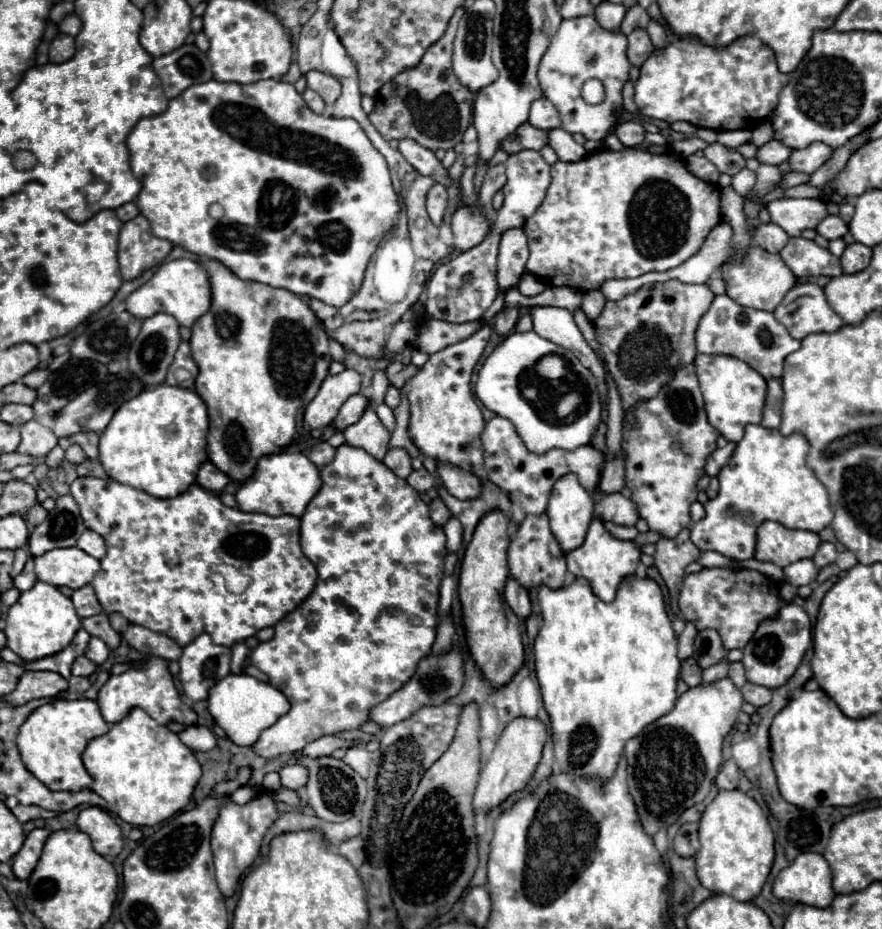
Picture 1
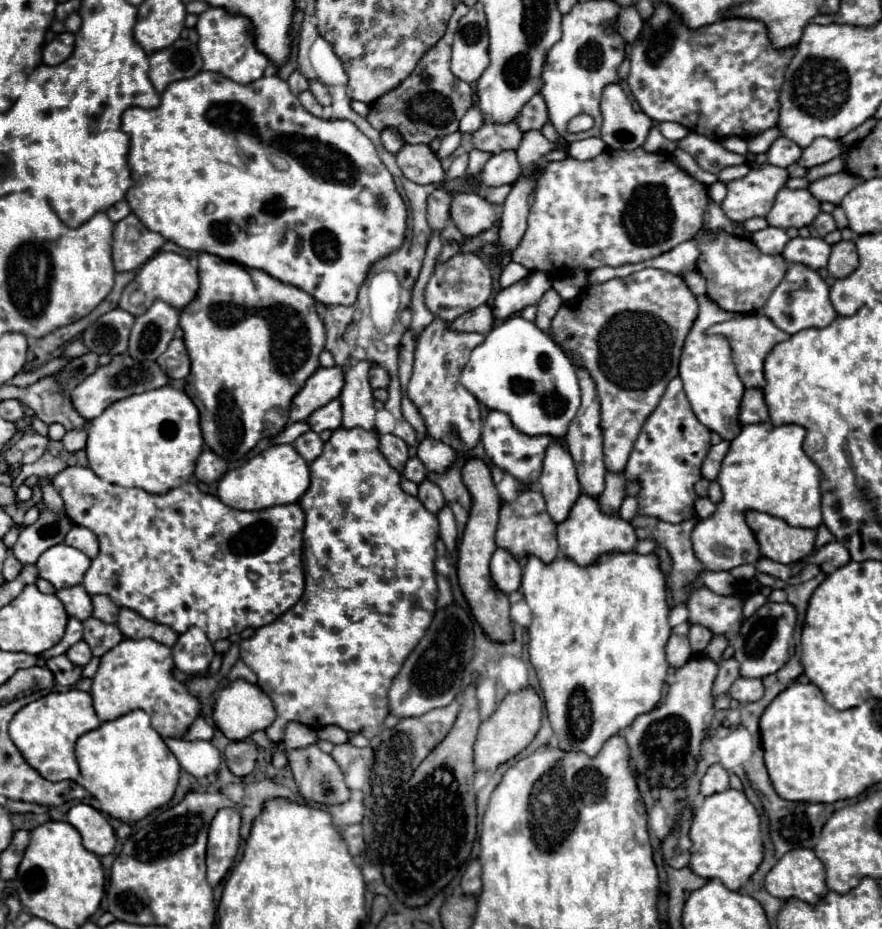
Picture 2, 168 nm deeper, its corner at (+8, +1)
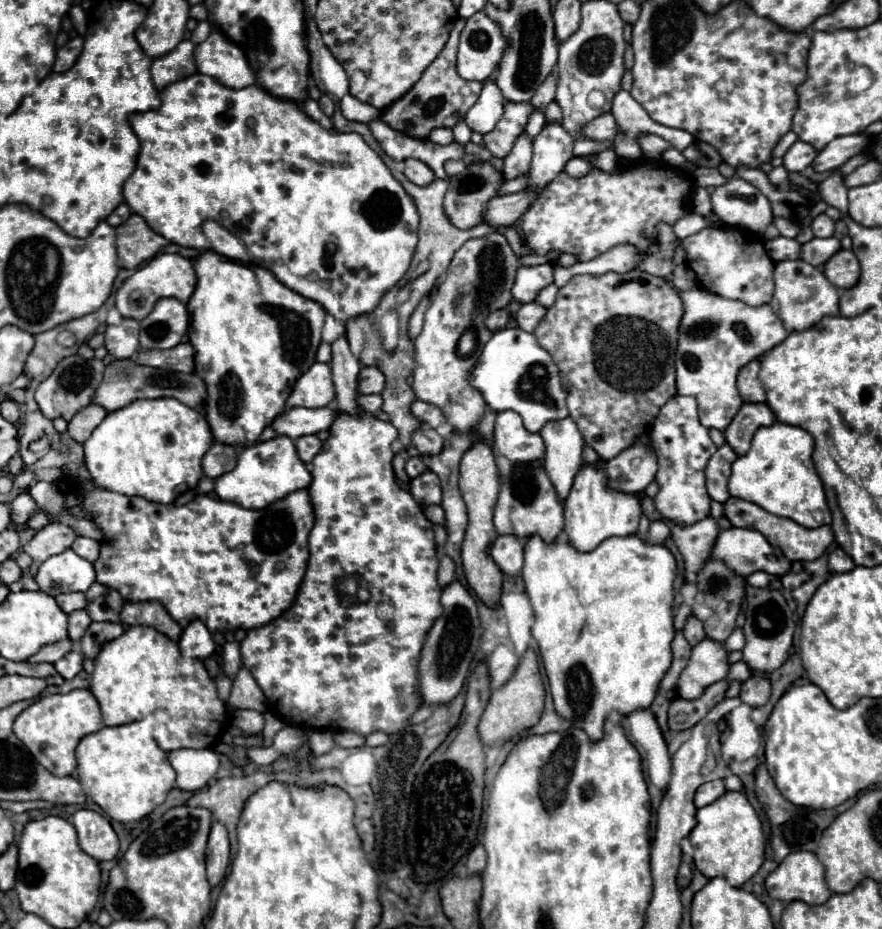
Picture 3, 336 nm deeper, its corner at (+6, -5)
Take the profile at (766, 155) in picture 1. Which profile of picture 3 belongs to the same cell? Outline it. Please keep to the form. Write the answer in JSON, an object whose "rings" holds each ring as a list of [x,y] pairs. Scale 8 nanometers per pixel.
{"rings":[[[798,140],[798,142],[794,142],[794,144],[790,146],[790,150],[784,154],[784,168],[786,168],[788,172],[802,172],[806,166],[812,164],[814,156],[816,156],[816,150],[814,150],[810,144]]]}

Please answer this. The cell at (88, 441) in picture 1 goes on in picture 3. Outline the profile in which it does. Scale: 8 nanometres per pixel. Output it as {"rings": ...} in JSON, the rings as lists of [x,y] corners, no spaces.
{"rings":[[[68,356],[54,368],[54,372],[44,382],[38,384],[34,392],[34,400],[46,418],[50,420],[64,418],[70,422],[84,406],[90,404],[94,396],[94,388],[102,382],[102,372],[104,372],[104,362],[98,358],[82,360],[80,356]]]}

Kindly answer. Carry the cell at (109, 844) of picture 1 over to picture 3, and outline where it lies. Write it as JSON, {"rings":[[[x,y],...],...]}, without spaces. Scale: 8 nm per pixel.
{"rings":[[[78,810],[70,818],[78,832],[80,848],[96,860],[114,860],[118,854],[118,836],[110,822],[94,810]]]}

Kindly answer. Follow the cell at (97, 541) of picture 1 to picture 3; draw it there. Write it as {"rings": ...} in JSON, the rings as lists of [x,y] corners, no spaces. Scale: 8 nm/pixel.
{"rings":[[[76,538],[74,540],[74,544],[70,546],[78,556],[82,556],[82,558],[86,558],[88,562],[94,562],[96,558],[98,558],[98,554],[100,554],[100,544],[96,542],[96,540],[92,540],[92,538]]]}

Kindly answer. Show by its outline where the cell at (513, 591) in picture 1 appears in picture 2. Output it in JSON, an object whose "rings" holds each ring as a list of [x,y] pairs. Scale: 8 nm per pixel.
{"rings":[[[498,548],[494,554],[492,554],[492,560],[490,560],[490,574],[492,574],[492,580],[494,584],[510,594],[510,592],[516,592],[520,588],[520,574],[522,574],[522,568],[520,568],[520,562],[516,556],[512,556],[508,550],[504,548]]]}

